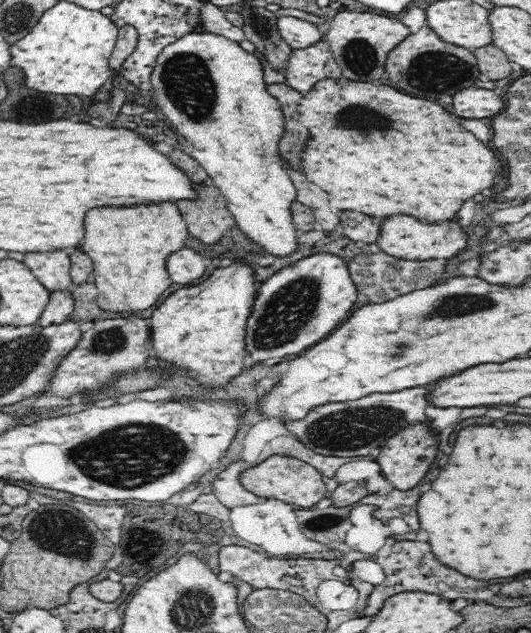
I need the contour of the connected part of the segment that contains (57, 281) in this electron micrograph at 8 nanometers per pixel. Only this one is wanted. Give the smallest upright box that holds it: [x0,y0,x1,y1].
[23,249,76,293]

